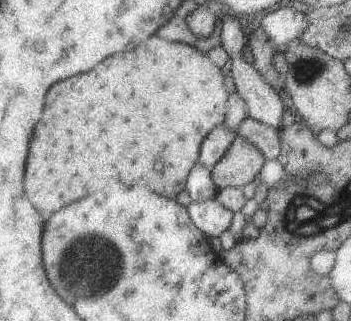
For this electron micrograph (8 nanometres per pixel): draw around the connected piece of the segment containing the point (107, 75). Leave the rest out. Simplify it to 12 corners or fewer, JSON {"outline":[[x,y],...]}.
{"outline":[[153,35],[53,84],[23,181],[44,222],[109,182],[177,198],[225,74]]}

